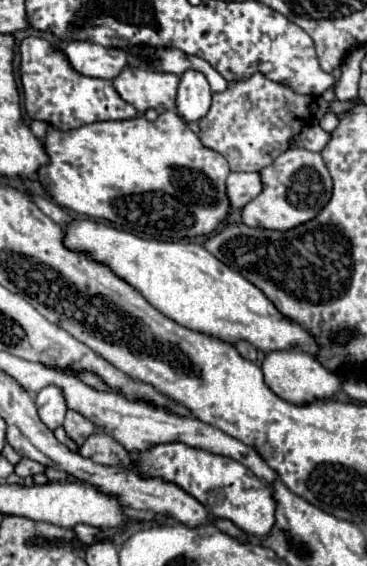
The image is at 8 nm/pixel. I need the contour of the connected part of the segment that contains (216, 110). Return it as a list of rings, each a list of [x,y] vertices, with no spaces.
[[[254,73],[248,79],[228,83],[226,91],[214,93],[210,111],[198,121],[200,125],[198,137],[206,147],[222,153],[230,163],[232,171],[260,171],[268,167],[280,153],[284,153],[288,149],[288,141],[296,133],[300,133],[302,123],[310,121],[310,103],[312,103],[310,95],[298,95],[290,87],[266,79],[262,73]]]

